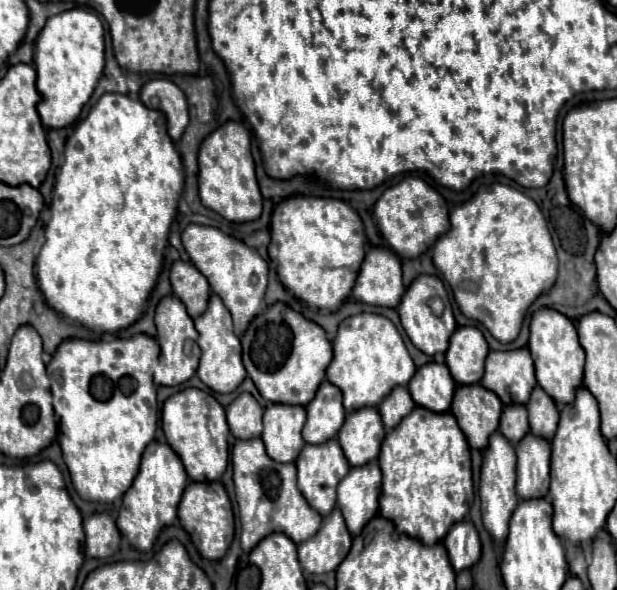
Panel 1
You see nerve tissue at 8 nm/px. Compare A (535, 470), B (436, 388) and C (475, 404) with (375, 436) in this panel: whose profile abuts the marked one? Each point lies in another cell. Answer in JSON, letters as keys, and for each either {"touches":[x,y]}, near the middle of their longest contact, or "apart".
{"A":"apart","B":"apart","C":"apart"}

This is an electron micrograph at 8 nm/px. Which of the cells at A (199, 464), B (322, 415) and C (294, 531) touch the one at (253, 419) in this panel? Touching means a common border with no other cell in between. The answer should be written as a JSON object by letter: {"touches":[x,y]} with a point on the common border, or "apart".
{"A":{"touches":[227,420]},"B":"apart","C":{"touches":[248,438]}}

